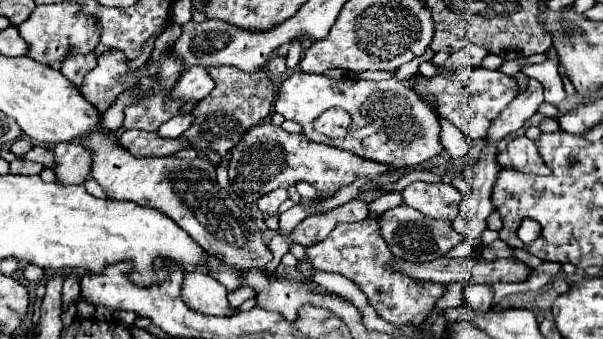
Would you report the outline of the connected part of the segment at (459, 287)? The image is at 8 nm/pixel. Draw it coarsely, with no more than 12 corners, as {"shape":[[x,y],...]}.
{"shape":[[448,283],[436,307],[448,309],[464,303],[464,285]]}

